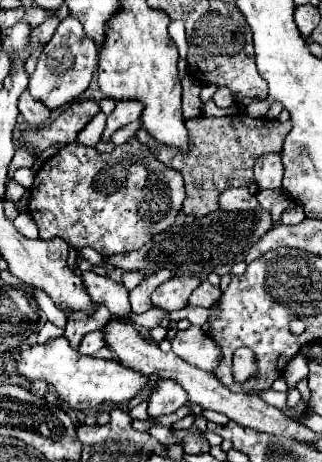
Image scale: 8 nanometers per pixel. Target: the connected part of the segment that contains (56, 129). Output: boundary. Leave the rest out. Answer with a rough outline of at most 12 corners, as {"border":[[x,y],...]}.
{"border":[[97,101],[71,103],[47,127],[21,139],[37,153],[71,143],[99,113]]}

